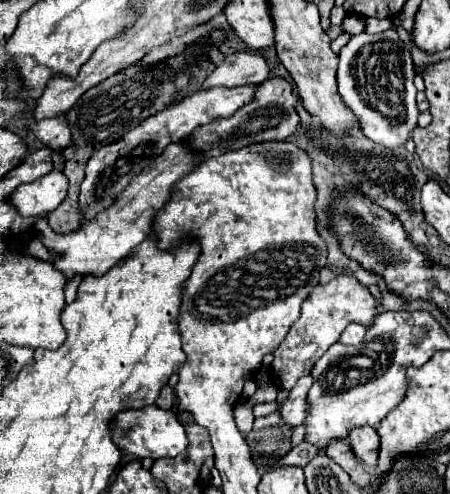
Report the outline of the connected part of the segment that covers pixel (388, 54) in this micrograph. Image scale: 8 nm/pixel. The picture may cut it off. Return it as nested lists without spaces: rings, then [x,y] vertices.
[[[395,29],[379,35],[359,33],[339,53],[339,95],[347,107],[361,119],[361,131],[371,141],[395,149],[411,139],[417,127],[419,109],[415,103],[415,67],[409,55],[409,47],[399,39]]]

